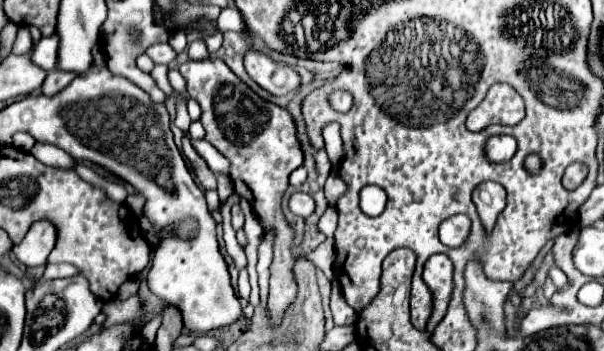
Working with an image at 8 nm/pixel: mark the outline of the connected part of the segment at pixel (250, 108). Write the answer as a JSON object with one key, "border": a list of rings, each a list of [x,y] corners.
{"border":[[[205,59],[205,61],[185,61],[181,67],[179,67],[179,73],[185,77],[185,81],[187,81],[187,93],[191,95],[191,99],[195,99],[199,105],[201,105],[201,111],[203,111],[203,115],[201,115],[201,123],[203,123],[203,127],[205,127],[205,131],[207,131],[207,135],[205,135],[205,139],[217,149],[217,151],[221,151],[229,161],[231,161],[231,179],[233,179],[233,185],[235,185],[235,191],[239,193],[239,195],[243,195],[249,203],[251,203],[251,207],[253,207],[253,211],[255,211],[255,215],[257,215],[257,219],[259,219],[259,223],[261,223],[261,227],[263,227],[263,231],[273,231],[273,235],[275,235],[275,239],[273,239],[273,263],[271,263],[271,279],[269,279],[269,311],[271,311],[271,327],[279,327],[281,325],[281,321],[283,321],[283,315],[285,315],[285,309],[293,303],[293,299],[297,297],[297,285],[295,285],[295,275],[293,275],[293,267],[295,267],[295,261],[297,259],[301,259],[301,257],[307,258],[311,262],[313,262],[317,266],[322,266],[322,272],[324,275],[332,281],[335,277],[334,271],[334,261],[336,258],[336,253],[297,253],[295,251],[295,247],[293,247],[293,239],[295,239],[295,229],[285,221],[285,215],[283,215],[283,209],[281,209],[281,201],[283,201],[283,195],[285,195],[285,191],[287,191],[287,187],[289,187],[289,175],[303,163],[303,153],[301,153],[301,149],[299,149],[299,141],[297,141],[297,137],[295,137],[295,123],[293,123],[293,119],[291,119],[291,115],[283,109],[283,107],[277,107],[277,105],[269,105],[267,101],[263,101],[257,93],[253,93],[221,59]]]}

